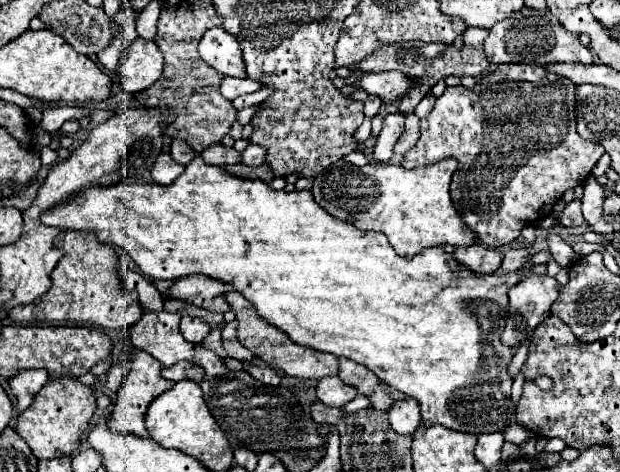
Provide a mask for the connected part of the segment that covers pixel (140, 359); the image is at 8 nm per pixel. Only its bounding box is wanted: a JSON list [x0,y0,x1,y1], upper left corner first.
[107,347,173,437]

